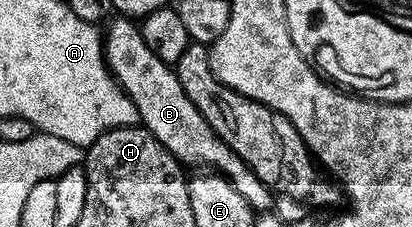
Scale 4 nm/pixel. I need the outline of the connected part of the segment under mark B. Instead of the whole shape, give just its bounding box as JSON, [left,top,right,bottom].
[103,16,273,211]

